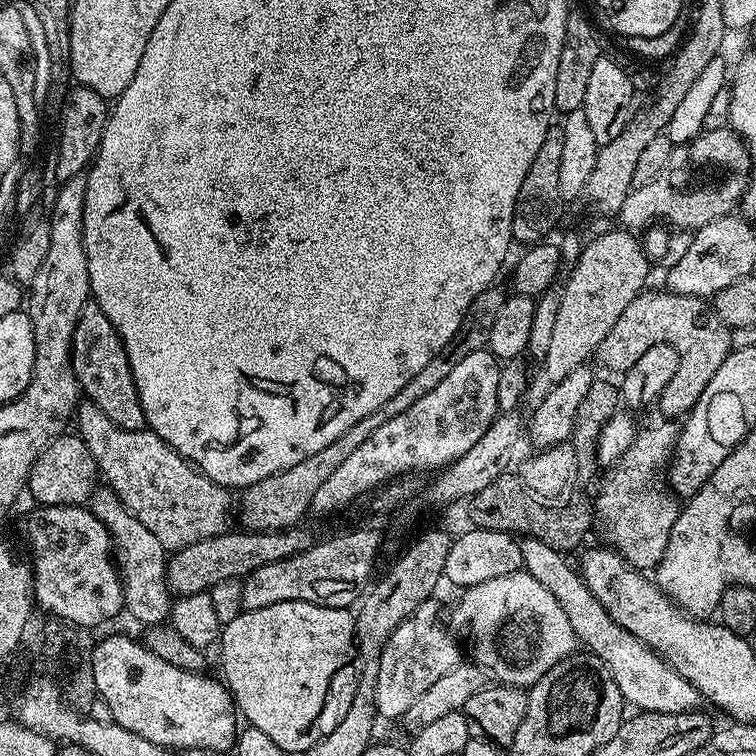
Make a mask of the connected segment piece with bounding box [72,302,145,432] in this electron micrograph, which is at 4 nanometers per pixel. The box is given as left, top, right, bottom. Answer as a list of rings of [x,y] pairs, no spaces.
[[[95,302],[85,304],[76,323],[72,335],[72,369],[78,377],[81,393],[118,427],[127,432],[138,432],[145,427],[142,402],[138,398],[122,338]]]

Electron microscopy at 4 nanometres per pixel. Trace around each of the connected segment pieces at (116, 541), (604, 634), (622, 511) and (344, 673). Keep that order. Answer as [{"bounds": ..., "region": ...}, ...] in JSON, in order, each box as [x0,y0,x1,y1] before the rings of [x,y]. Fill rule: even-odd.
[{"bounds":[90,487,174,625],"region":[[[97,487],[90,501],[91,512],[106,526],[114,563],[120,583],[124,585],[124,608],[134,614],[141,625],[163,624],[169,619],[174,603],[168,590],[168,561],[166,550],[122,501],[113,488]]]},{"bounds":[519,537,701,714],"region":[[[523,537],[519,543],[524,559],[523,571],[542,582],[542,586],[546,586],[546,590],[558,598],[562,610],[566,610],[570,618],[570,626],[577,641],[608,667],[625,705],[633,704],[633,709],[641,712],[657,711],[659,714],[695,712],[701,707],[700,691],[686,678],[682,678],[682,674],[675,672],[663,656],[618,626],[614,618],[610,618],[602,602],[598,602],[596,595],[584,585],[579,571],[573,565],[572,568],[568,565],[569,557],[565,553],[551,549],[534,537]]]},{"bounds":[598,422,680,570],"region":[[[666,422],[662,425],[664,426],[658,426],[655,429],[641,427],[637,431],[630,446],[619,457],[616,464],[607,471],[609,473],[605,476],[598,494],[599,500],[605,504],[609,514],[615,516],[614,520],[606,524],[606,538],[609,542],[607,545],[612,547],[629,567],[637,570],[652,570],[659,564],[680,509],[679,501],[668,489],[661,470],[665,458],[673,451],[674,441],[680,428],[674,422]]]},{"bounds":[219,600,358,754],"region":[[[291,600],[262,610],[241,611],[234,622],[223,625],[219,648],[220,664],[224,667],[222,680],[232,694],[239,715],[243,719],[245,716],[251,727],[262,730],[262,734],[267,734],[290,754],[302,754],[313,748],[321,737],[314,728],[327,730],[338,726],[349,706],[349,688],[358,676],[357,669],[351,668],[358,660],[358,633],[353,613],[348,608],[328,608],[324,604]]]}]

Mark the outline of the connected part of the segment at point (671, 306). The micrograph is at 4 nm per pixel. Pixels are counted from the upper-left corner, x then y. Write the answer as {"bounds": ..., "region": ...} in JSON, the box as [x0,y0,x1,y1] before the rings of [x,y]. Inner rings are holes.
{"bounds":[594,290,734,382],"region":[[[644,290],[622,311],[610,332],[595,349],[594,356],[610,371],[624,374],[639,362],[646,350],[659,344],[669,344],[680,352],[680,365],[692,372],[688,380],[696,380],[696,376],[700,376],[700,380],[710,382],[710,378],[718,374],[718,366],[722,366],[732,351],[734,341],[728,325],[720,321],[715,311],[708,309],[707,312],[704,304],[705,301],[698,296],[683,296],[667,290]]]}

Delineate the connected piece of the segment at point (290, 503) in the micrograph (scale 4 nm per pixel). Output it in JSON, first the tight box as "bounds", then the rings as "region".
{"bounds":[238,286,506,532],"region":[[[499,286],[482,290],[482,294],[478,294],[478,298],[474,298],[474,302],[470,302],[470,306],[464,311],[464,321],[458,334],[454,334],[450,350],[426,362],[426,366],[422,366],[418,375],[410,378],[410,382],[406,382],[406,386],[402,386],[402,390],[398,390],[394,398],[390,398],[378,410],[374,410],[374,414],[366,414],[366,418],[350,426],[346,434],[330,442],[330,446],[318,450],[318,454],[310,454],[310,458],[302,458],[298,466],[290,466],[290,470],[282,470],[270,478],[262,478],[262,482],[243,489],[241,496],[244,497],[238,500],[240,520],[244,523],[241,525],[249,532],[277,532],[283,528],[299,525],[303,521],[300,519],[306,514],[309,515],[318,486],[322,486],[322,482],[326,482],[326,478],[330,478],[330,474],[334,474],[334,470],[337,470],[346,458],[350,458],[350,454],[354,454],[354,450],[358,450],[358,446],[362,446],[362,442],[366,442],[366,438],[370,438],[370,434],[374,434],[378,426],[382,426],[382,422],[390,422],[390,418],[394,418],[402,410],[410,410],[410,406],[414,406],[418,398],[433,392],[438,382],[442,382],[442,378],[446,378],[446,374],[450,374],[450,370],[454,370],[454,366],[462,362],[466,354],[482,352],[488,348],[490,330],[494,330],[494,321],[498,319],[498,313],[501,312],[505,299],[506,293]]]}

